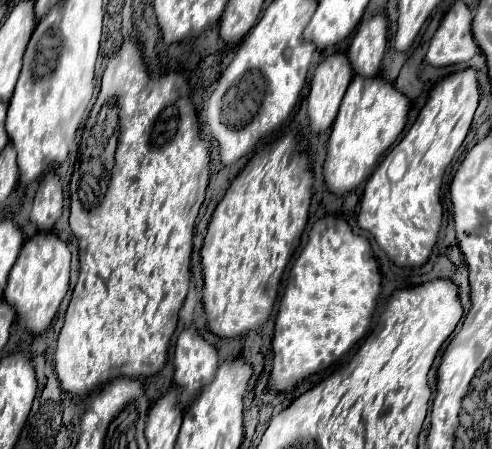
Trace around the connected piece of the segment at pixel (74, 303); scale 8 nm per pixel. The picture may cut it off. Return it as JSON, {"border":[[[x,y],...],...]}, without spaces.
{"border":[[[125,41],[121,51],[115,53],[109,59],[109,65],[103,73],[103,81],[101,81],[101,91],[99,97],[105,99],[119,99],[119,131],[115,133],[115,165],[113,165],[113,155],[107,155],[113,149],[113,143],[109,143],[109,135],[105,133],[105,129],[97,127],[97,121],[93,123],[93,127],[85,133],[83,137],[83,147],[79,145],[79,167],[75,167],[75,173],[71,177],[71,231],[73,235],[79,239],[79,263],[81,263],[81,271],[79,271],[79,281],[73,289],[71,295],[71,303],[65,315],[65,325],[59,333],[59,341],[57,341],[57,351],[55,351],[55,371],[57,377],[61,381],[63,391],[73,393],[77,397],[85,397],[89,393],[93,393],[95,389],[99,389],[99,385],[109,383],[111,377],[131,377],[131,379],[145,379],[151,377],[155,373],[159,373],[165,365],[167,359],[167,349],[169,349],[169,341],[171,335],[177,327],[177,313],[185,301],[185,295],[189,291],[189,279],[191,279],[191,251],[193,251],[193,229],[195,229],[195,219],[197,213],[205,201],[205,191],[209,185],[209,147],[207,143],[201,139],[199,133],[199,121],[197,121],[197,113],[195,107],[191,103],[189,97],[189,85],[187,81],[179,75],[179,73],[167,73],[163,79],[149,79],[147,67],[143,63],[141,51],[137,49],[137,45],[133,41]]]}

